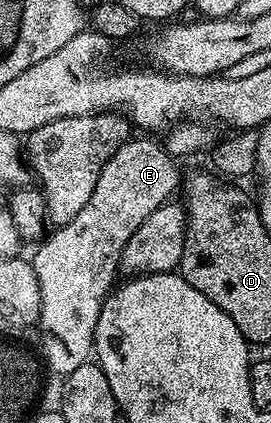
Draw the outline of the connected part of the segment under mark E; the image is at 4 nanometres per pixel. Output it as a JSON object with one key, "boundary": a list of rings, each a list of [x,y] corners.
{"boundary":[[[128,139],[117,154],[105,162],[89,202],[81,206],[81,214],[68,224],[58,225],[36,247],[40,248],[35,256],[30,257],[37,286],[41,286],[37,328],[43,331],[42,359],[59,378],[92,359],[97,318],[103,301],[116,283],[115,271],[120,271],[125,242],[133,238],[133,230],[137,230],[153,210],[174,197],[171,195],[181,184],[176,157],[168,153],[159,140],[135,139]]]}

